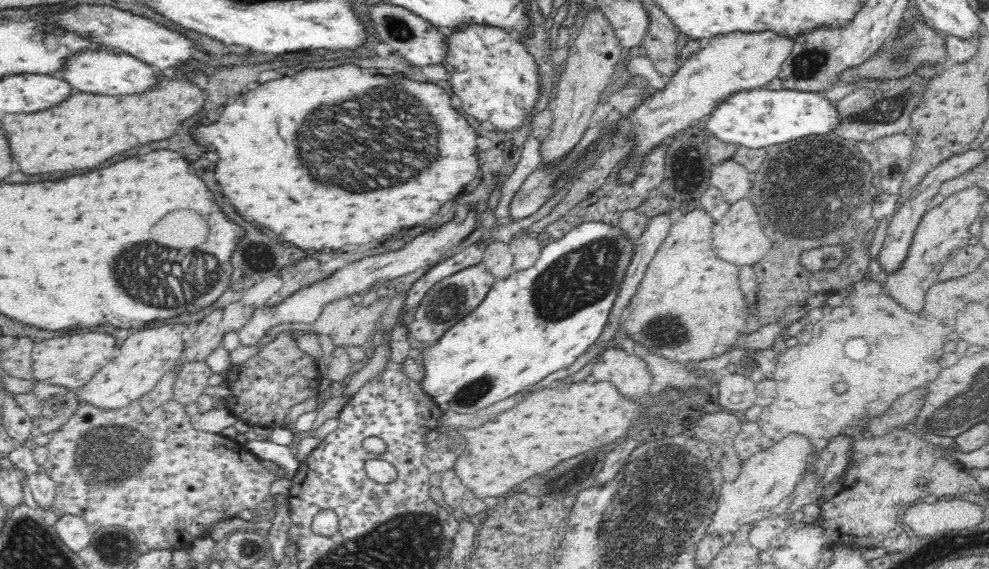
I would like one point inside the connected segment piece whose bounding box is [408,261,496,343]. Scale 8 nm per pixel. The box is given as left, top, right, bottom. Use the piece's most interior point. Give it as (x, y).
(450, 300)

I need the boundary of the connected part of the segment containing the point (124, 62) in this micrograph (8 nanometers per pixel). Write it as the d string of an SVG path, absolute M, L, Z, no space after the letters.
M86 50L78 51L75 55L67 58L63 69L58 72L76 92L92 92L95 95L127 95L143 93L157 81L157 70L150 64L146 64L129 54L122 52Z

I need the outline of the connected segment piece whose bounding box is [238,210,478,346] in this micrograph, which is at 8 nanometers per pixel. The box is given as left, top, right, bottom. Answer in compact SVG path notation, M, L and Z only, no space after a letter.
M470 210L465 215L465 220L460 223L456 222L456 220L451 220L434 229L422 230L422 232L417 231L415 237L399 250L358 257L353 262L346 264L344 269L330 274L330 277L292 292L286 300L282 300L276 306L262 305L257 307L248 322L238 330L240 344L242 346L258 344L265 332L278 324L288 324L288 322L312 324L320 316L323 307L328 302L332 302L332 300L350 298L355 294L361 295L366 290L377 287L376 280L396 280L399 276L415 272L418 268L422 268L428 263L441 262L443 258L452 253L452 249L462 239L475 230L474 226L478 224L476 211Z

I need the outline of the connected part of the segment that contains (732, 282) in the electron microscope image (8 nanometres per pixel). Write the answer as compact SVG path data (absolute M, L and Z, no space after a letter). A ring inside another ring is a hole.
M672 224L668 238L660 252L656 252L656 260L650 262L634 300L623 310L622 327L628 332L628 337L646 346L644 349L656 357L690 364L732 350L736 340L745 333L749 313L749 305L738 286L738 266L716 256L712 230L706 242L698 242L696 232L690 232L690 228L682 232L682 228ZM696 246L708 248L710 264L690 264L688 256ZM662 320L670 322L662 324ZM672 326L682 328L682 332L676 330L676 340L670 340L670 332L674 332Z

